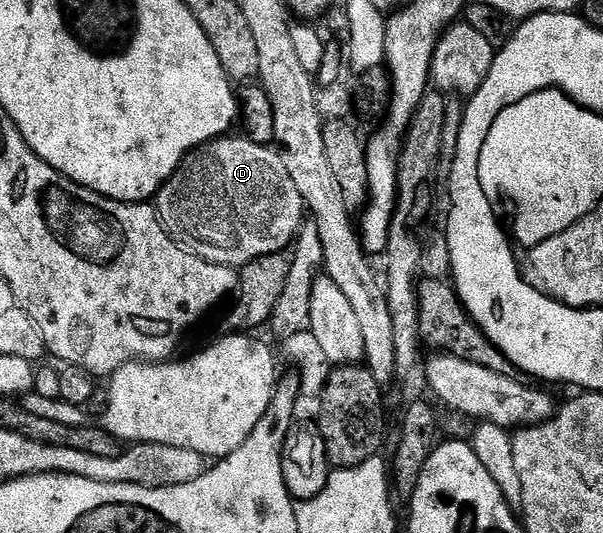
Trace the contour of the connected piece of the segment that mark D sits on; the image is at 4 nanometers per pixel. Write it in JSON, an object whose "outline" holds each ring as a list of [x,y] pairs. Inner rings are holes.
{"outline":[[[247,137],[232,138],[212,139],[194,148],[155,195],[154,206],[164,232],[184,250],[211,263],[239,269],[258,257],[289,250],[295,244],[300,226],[304,224],[306,205],[279,150]]]}

